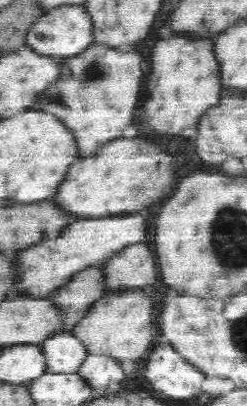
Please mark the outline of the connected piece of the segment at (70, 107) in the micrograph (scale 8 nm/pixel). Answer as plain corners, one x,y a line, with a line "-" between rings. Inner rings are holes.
90,44
87,49
84,49
81,53
78,53
74,56
62,56
56,58
58,62
58,75
56,75
56,79
52,81
51,85
40,95
36,95
36,99
32,101
32,105
28,107
28,109
32,111
40,111
42,113
48,113
48,115
54,115
56,119
60,119
60,122
64,124
66,130
72,134
72,138
74,138
74,142
76,142
76,153
80,155
80,157
93,157
93,155
99,150
100,146
103,146
104,143
108,143
116,138
122,138
122,131
128,127
128,125
132,125
132,121
134,121
134,113
138,110
138,97
140,97
140,91
142,91
144,73
142,72
142,57
138,53
138,51
124,51
124,49
110,49
110,47
104,47
104,45
100,44

